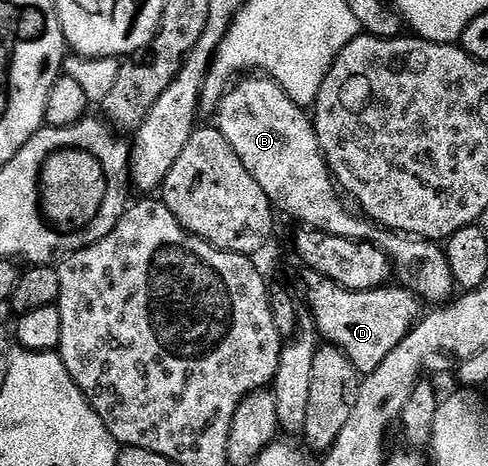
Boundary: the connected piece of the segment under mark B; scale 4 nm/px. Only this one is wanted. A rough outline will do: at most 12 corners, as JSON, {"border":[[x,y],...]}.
{"border":[[266,75],[213,117],[276,210],[373,243],[420,302],[456,292],[436,242],[350,213],[308,110]]}

